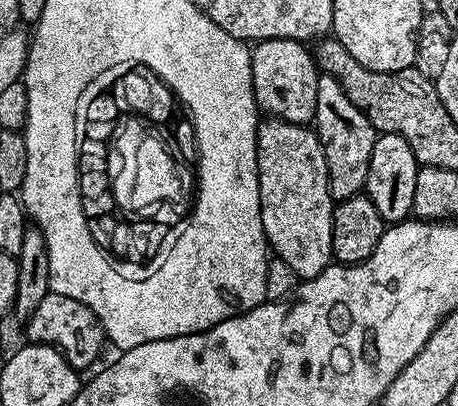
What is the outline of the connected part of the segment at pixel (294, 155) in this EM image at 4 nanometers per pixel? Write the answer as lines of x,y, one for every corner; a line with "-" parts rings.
277,117
262,120
257,126
257,174
261,192
261,218
265,239
276,260
287,263
299,279
319,275
333,261
331,223
334,200
329,194
329,176
325,147
309,125
280,121

